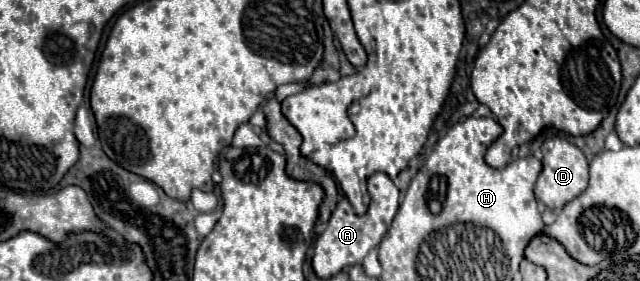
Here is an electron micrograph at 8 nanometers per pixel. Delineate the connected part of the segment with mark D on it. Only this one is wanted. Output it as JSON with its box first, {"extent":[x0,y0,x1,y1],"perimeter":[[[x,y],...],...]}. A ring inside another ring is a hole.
{"extent":[534,137,588,209],"perimeter":[[[550,137],[542,143],[542,173],[534,185],[536,199],[548,209],[562,209],[568,201],[576,199],[588,187],[588,161],[584,153],[562,137]]]}

